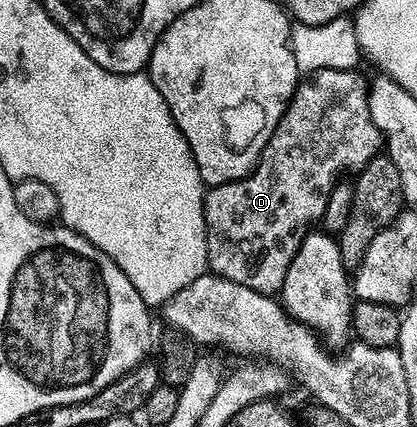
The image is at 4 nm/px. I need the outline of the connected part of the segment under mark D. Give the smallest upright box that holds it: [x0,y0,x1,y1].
[203,69,385,296]

